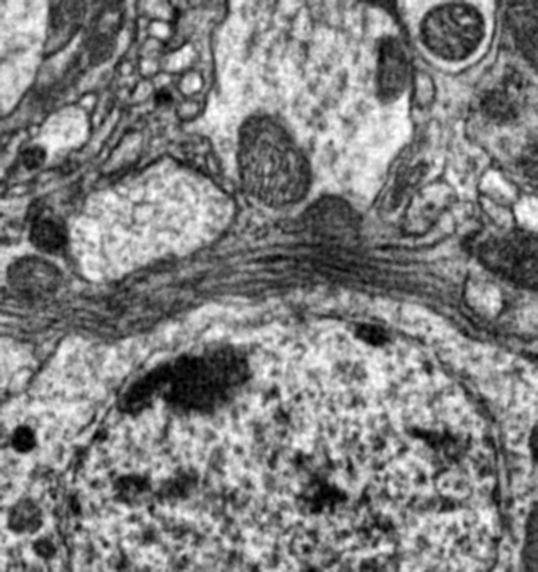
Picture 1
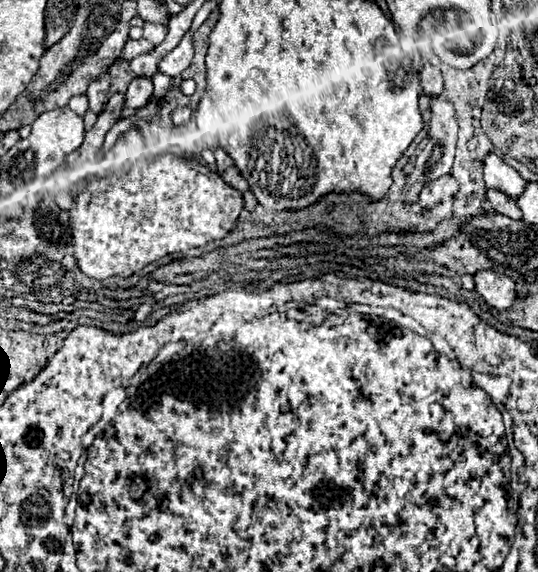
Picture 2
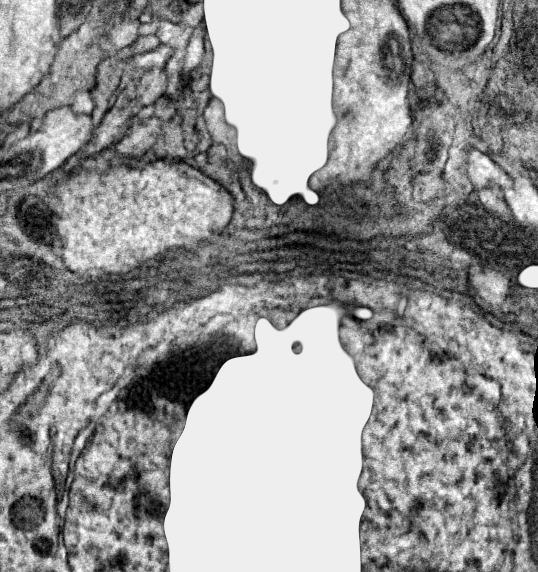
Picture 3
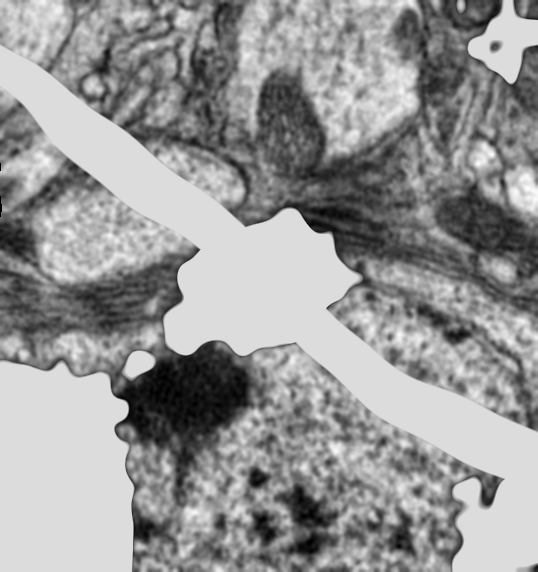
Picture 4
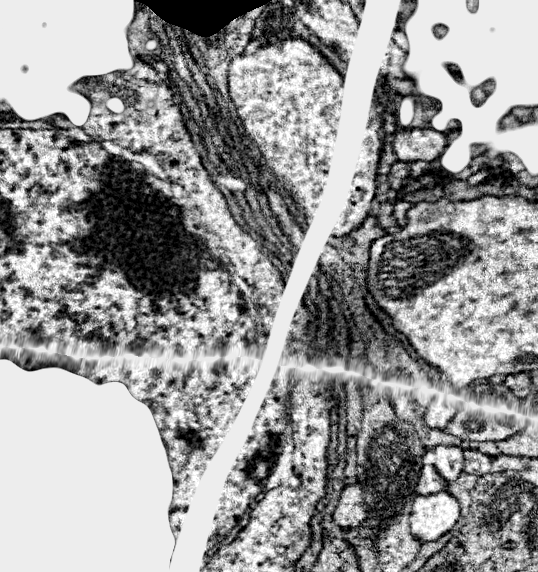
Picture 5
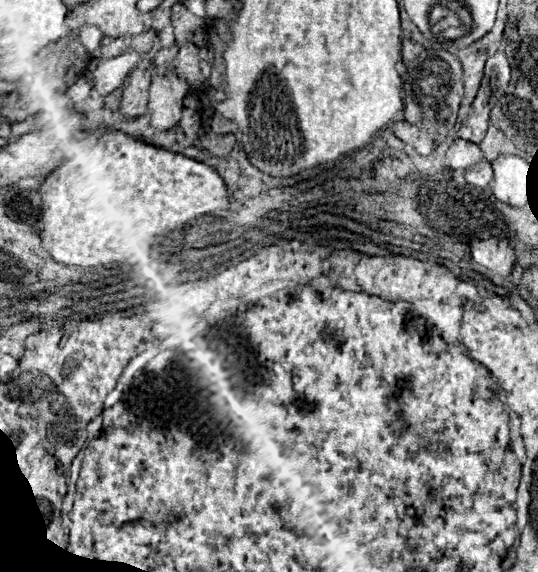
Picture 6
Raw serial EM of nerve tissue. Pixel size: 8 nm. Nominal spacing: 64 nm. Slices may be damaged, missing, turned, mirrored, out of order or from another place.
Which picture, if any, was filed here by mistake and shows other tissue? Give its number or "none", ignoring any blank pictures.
none

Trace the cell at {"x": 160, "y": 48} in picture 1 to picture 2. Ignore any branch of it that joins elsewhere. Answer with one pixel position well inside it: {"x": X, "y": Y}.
{"x": 134, "y": 48}

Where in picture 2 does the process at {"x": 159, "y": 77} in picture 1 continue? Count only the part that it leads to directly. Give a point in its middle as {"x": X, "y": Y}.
{"x": 162, "y": 84}

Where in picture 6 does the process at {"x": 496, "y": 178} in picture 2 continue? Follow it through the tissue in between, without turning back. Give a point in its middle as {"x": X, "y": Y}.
{"x": 462, "y": 155}

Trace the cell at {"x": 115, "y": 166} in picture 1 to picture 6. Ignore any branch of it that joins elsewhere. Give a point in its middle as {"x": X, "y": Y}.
{"x": 166, "y": 95}

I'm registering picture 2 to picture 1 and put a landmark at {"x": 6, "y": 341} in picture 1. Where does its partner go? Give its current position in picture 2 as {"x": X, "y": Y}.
{"x": 14, "y": 339}

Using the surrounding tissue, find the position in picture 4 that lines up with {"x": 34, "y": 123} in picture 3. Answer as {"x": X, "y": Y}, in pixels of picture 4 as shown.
{"x": 17, "y": 146}

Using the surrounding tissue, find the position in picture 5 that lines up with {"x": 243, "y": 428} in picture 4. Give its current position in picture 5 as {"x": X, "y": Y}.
{"x": 127, "y": 295}

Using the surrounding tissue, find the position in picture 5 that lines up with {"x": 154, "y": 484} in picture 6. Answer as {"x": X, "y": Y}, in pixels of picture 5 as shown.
{"x": 37, "y": 207}

